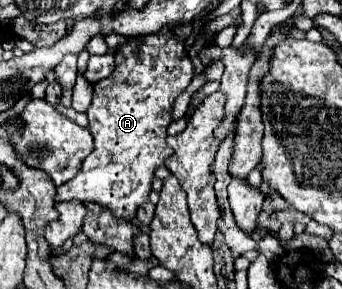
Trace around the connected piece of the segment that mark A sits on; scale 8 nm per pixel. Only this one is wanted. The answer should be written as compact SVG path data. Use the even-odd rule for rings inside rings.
M163 27L157 35L147 37L131 37L127 45L123 45L115 53L115 71L95 83L95 95L91 107L87 109L89 125L87 129L93 135L95 149L83 161L81 171L69 181L57 187L55 201L93 201L101 207L109 209L115 219L133 221L137 217L137 209L149 199L151 183L155 179L157 167L165 165L165 159L173 153L173 149L165 143L167 125L171 123L171 105L177 95L191 83L193 79L193 63L185 51L185 39L177 39L173 29Z

